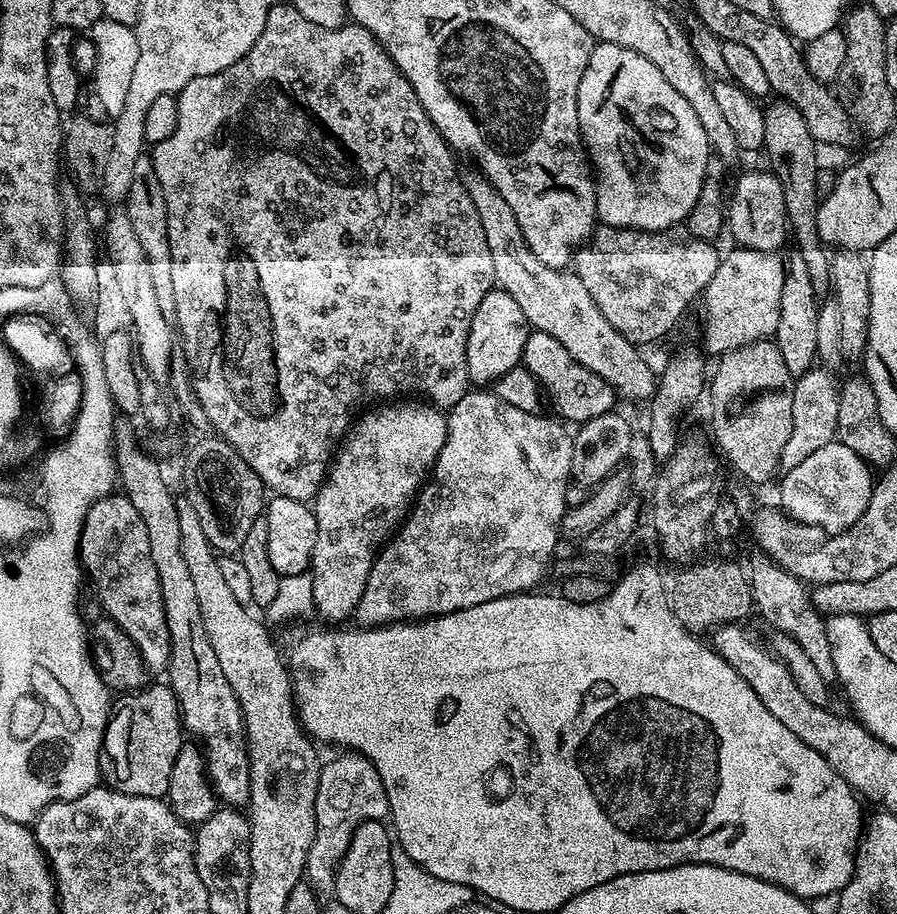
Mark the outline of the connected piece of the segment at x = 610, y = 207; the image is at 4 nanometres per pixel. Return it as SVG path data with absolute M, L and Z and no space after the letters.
M597 43L590 62L586 62L586 74L578 82L578 126L595 172L596 215L607 227L660 232L687 221L694 202L698 202L698 190L702 190L702 182L710 172L708 139L694 106L662 78L654 62L629 48Z

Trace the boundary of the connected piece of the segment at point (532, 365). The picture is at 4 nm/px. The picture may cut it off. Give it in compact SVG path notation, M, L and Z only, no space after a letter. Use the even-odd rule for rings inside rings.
M535 330L529 331L522 364L539 382L547 403L548 400L552 403L553 410L551 409L551 411L569 425L585 424L590 418L598 418L598 414L611 412L617 406L617 391L598 374L594 374L586 366L580 365L571 356L570 350L566 350L566 347L562 346L562 342L551 337L550 334Z

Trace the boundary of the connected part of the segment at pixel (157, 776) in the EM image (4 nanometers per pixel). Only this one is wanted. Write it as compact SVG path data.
M149 683L140 691L125 695L120 705L111 709L108 724L104 727L104 743L102 745L102 776L107 787L115 792L141 796L142 798L167 797L170 786L170 774L174 770L174 758L178 758L178 750L186 742L186 733L180 719L180 707L176 696L167 683Z

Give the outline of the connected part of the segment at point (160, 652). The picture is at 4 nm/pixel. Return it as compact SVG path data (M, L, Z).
M109 494L90 506L83 522L80 531L80 562L87 579L89 576L96 587L96 596L104 607L103 615L130 636L149 673L163 673L170 662L170 630L166 626L162 586L158 586L158 570L154 570L154 558L150 558L150 538L146 538L146 525L142 523L142 517L138 515L138 510L134 510L134 502L130 502L127 496Z

